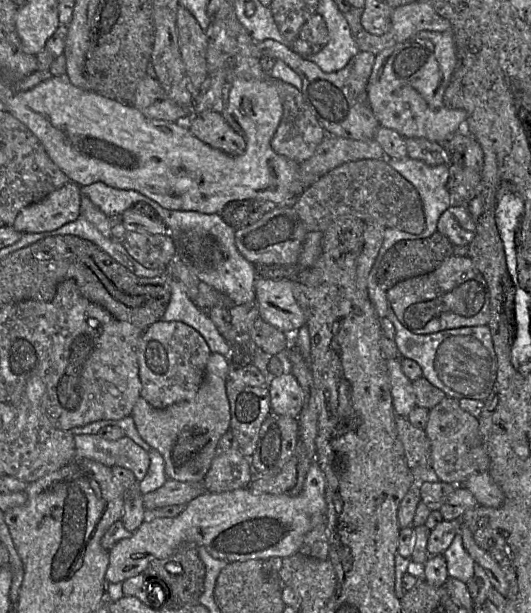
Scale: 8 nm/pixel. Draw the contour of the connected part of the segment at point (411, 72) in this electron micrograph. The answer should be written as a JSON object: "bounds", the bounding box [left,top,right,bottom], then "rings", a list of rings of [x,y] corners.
{"bounds":[367,31,467,143],"rings":[[[420,31],[413,37],[384,49],[375,57],[375,63],[367,84],[368,100],[380,126],[392,129],[406,138],[425,138],[442,143],[455,132],[462,130],[467,121],[463,109],[451,109],[444,105],[443,96],[457,63],[453,32]]]}

